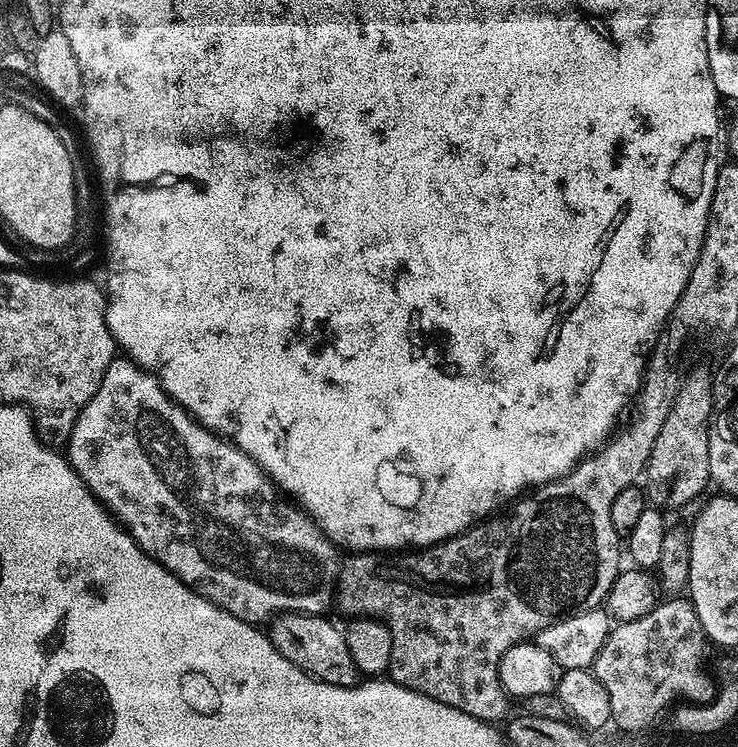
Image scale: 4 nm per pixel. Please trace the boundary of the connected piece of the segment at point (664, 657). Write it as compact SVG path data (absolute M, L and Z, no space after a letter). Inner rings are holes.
M668 598L657 603L642 618L634 618L634 622L617 623L611 629L606 642L596 655L594 675L610 696L611 723L624 724L624 728L639 728L651 720L653 713L672 696L685 696L686 700L703 705L712 700L717 693L717 682L711 675L704 673L704 644L706 637L702 630L702 622L698 622L698 614L691 600L687 598Z

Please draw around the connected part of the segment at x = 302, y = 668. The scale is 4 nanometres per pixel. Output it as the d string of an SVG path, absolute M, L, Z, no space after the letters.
M286 612L271 621L270 635L272 645L278 650L288 664L296 667L297 672L305 672L316 680L326 682L330 686L355 688L358 673L354 666L354 658L350 658L350 650L346 647L343 631L335 628L323 615L307 616L305 612Z

